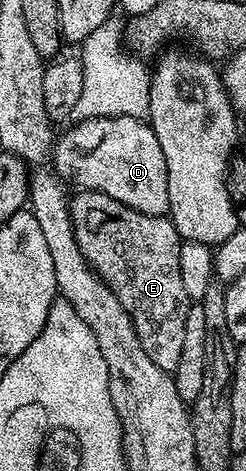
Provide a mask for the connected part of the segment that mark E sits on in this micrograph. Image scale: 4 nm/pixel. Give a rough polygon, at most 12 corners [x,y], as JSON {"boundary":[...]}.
{"boundary":[[83,189],[82,255],[175,372],[190,300],[171,218]]}

